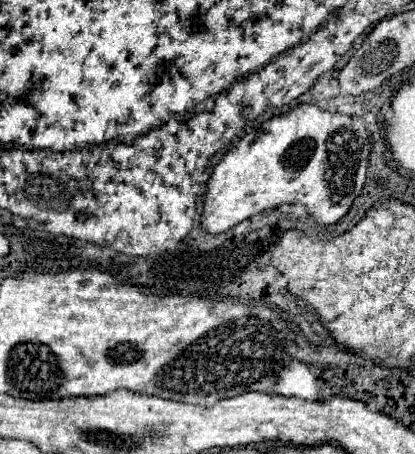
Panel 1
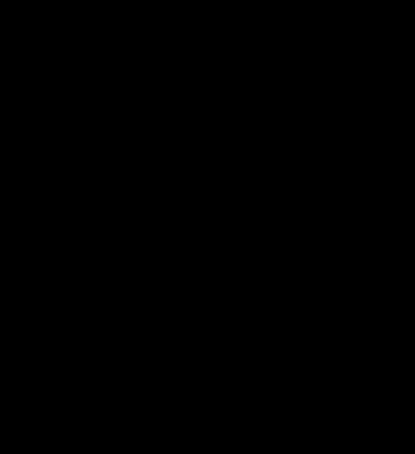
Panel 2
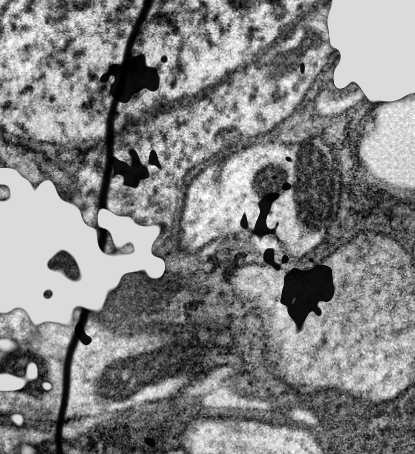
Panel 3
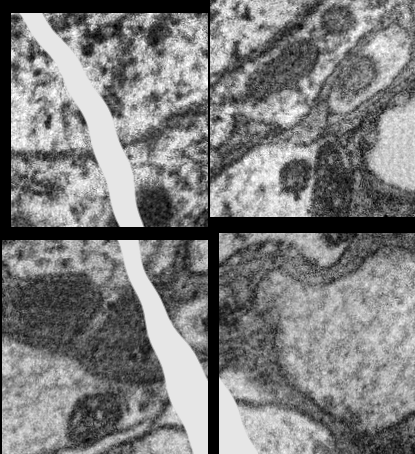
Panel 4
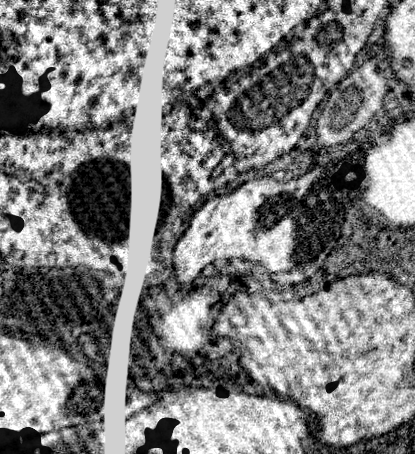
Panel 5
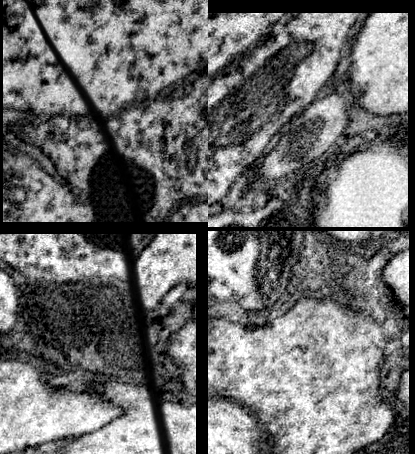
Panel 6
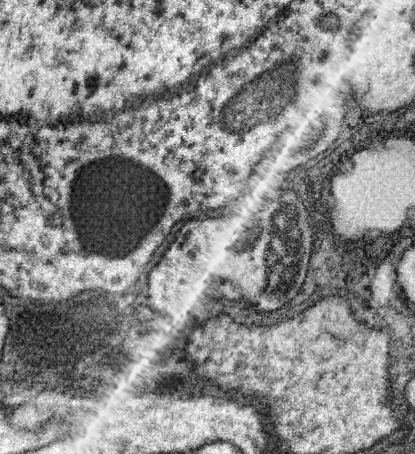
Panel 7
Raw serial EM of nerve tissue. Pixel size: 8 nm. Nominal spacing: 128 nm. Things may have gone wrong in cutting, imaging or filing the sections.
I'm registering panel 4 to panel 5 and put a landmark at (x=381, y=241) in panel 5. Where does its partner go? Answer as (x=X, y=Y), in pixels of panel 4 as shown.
(x=389, y=240)

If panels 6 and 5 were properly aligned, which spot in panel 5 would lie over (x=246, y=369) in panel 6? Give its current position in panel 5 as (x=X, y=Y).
(x=278, y=361)

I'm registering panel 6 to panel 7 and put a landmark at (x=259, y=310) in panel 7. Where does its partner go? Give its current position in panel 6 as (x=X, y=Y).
(x=238, y=324)

